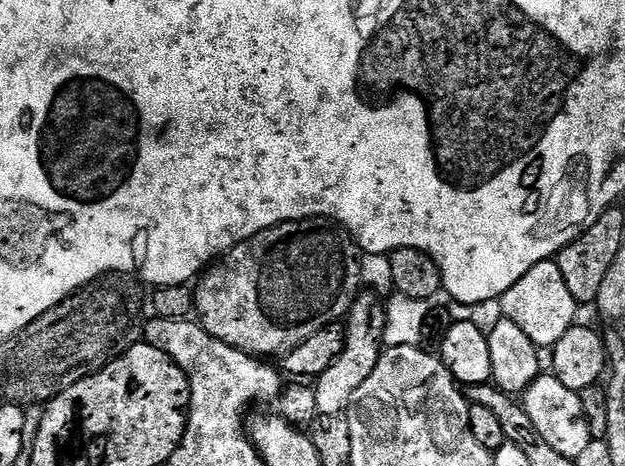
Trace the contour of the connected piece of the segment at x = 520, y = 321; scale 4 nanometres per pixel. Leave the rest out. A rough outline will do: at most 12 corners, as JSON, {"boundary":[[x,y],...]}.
{"boundary":[[555,260],[530,268],[498,300],[501,316],[552,349],[579,302]]}

